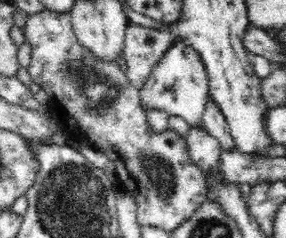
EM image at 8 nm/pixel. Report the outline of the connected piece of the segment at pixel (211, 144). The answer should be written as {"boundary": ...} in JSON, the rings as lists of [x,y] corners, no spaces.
{"boundary":[[[193,127],[190,134],[185,137],[191,161],[201,167],[201,171],[205,172],[217,167],[220,162],[220,153],[222,152],[219,140],[208,134],[205,129]]]}

